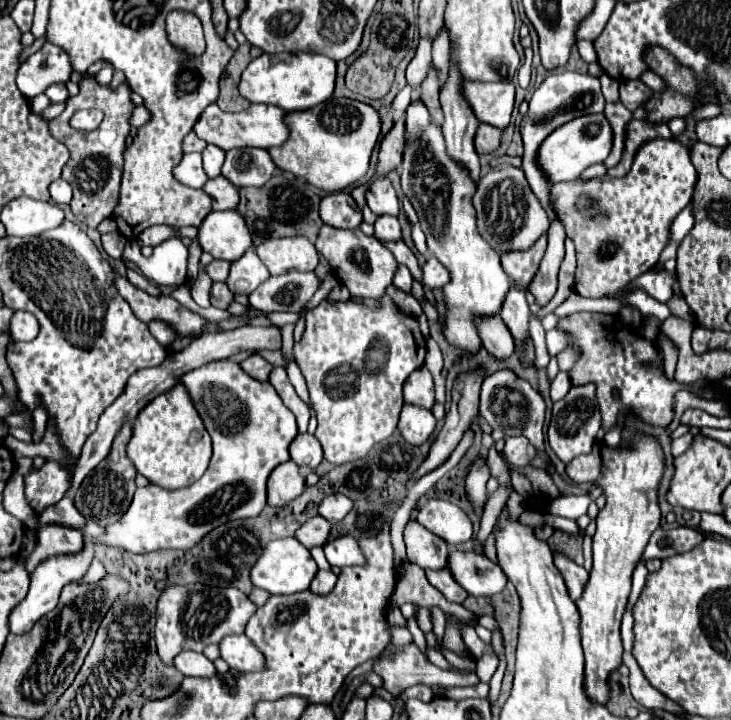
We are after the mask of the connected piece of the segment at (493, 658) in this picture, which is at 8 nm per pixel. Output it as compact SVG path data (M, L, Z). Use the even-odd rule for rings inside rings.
M482 654L478 660L476 660L476 664L478 664L478 678L480 678L480 682L490 682L490 678L492 678L492 674L496 672L496 668L498 668L498 656L496 654Z

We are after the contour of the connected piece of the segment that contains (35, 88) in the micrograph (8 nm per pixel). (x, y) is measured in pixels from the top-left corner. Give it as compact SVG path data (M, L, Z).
M44 42L44 46L18 68L16 86L26 98L34 98L56 82L68 82L70 74L72 64L66 50Z

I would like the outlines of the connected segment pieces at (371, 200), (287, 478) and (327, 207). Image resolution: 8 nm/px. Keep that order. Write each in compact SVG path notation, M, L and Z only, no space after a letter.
M376 178L366 184L366 204L374 214L392 214L398 216L400 202L388 178Z
M288 460L278 468L274 468L266 486L268 486L268 504L284 506L302 494L304 476L300 474L300 468L292 460Z
M332 192L320 200L320 218L334 228L358 228L362 214L350 194Z

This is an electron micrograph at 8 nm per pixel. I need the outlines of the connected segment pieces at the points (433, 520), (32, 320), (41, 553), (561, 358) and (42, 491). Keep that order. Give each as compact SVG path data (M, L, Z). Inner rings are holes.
M428 500L424 506L420 506L416 520L446 540L446 544L456 546L460 542L468 542L472 538L472 522L468 516L452 502L446 500Z
M14 312L12 320L10 320L10 328L8 328L8 334L12 340L22 340L22 342L28 342L28 340L34 340L38 336L38 320L34 314L30 312Z
M40 526L36 536L36 550L26 560L26 570L32 572L42 560L50 556L74 554L82 550L82 532L64 526Z
M566 349L559 353L556 357L560 372L570 370L578 360L578 356L580 356L580 353L574 349Z
M46 460L38 472L26 476L26 500L40 514L50 504L58 504L70 488L68 464Z

